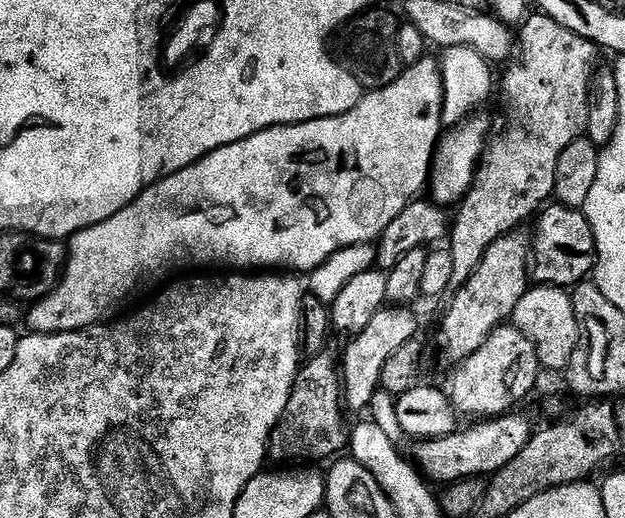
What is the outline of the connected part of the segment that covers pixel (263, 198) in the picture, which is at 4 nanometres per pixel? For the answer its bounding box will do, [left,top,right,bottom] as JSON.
[26,70,444,333]

